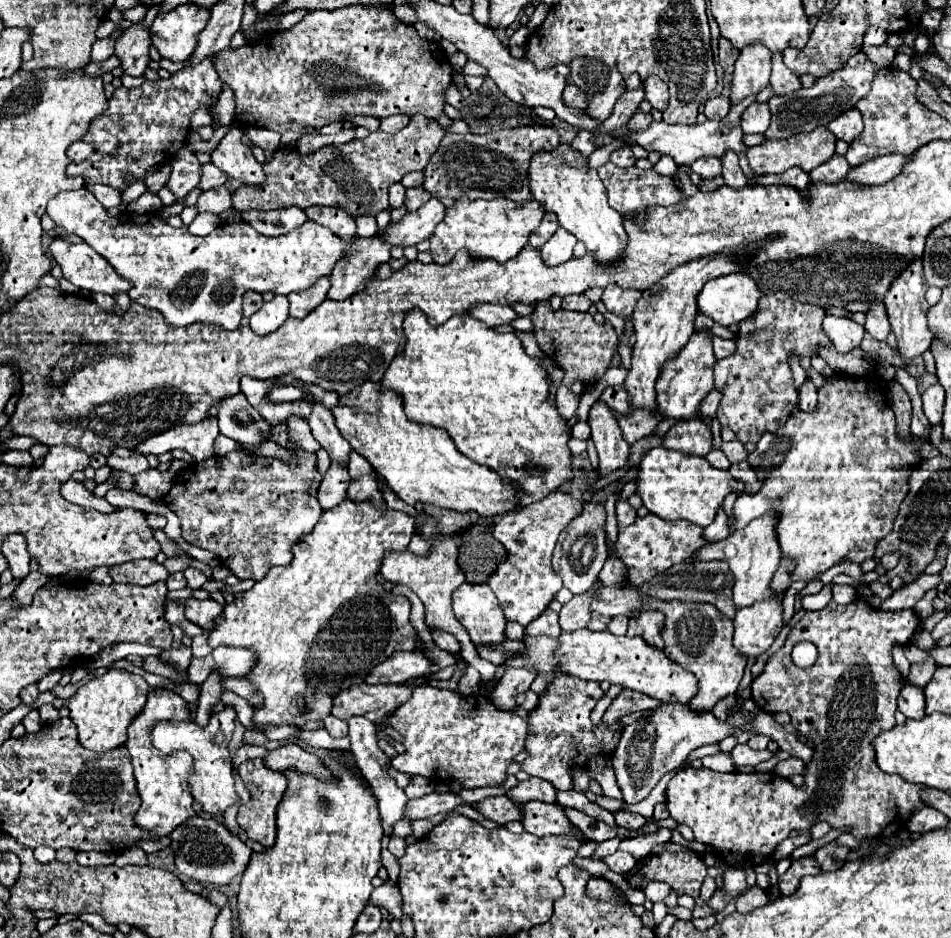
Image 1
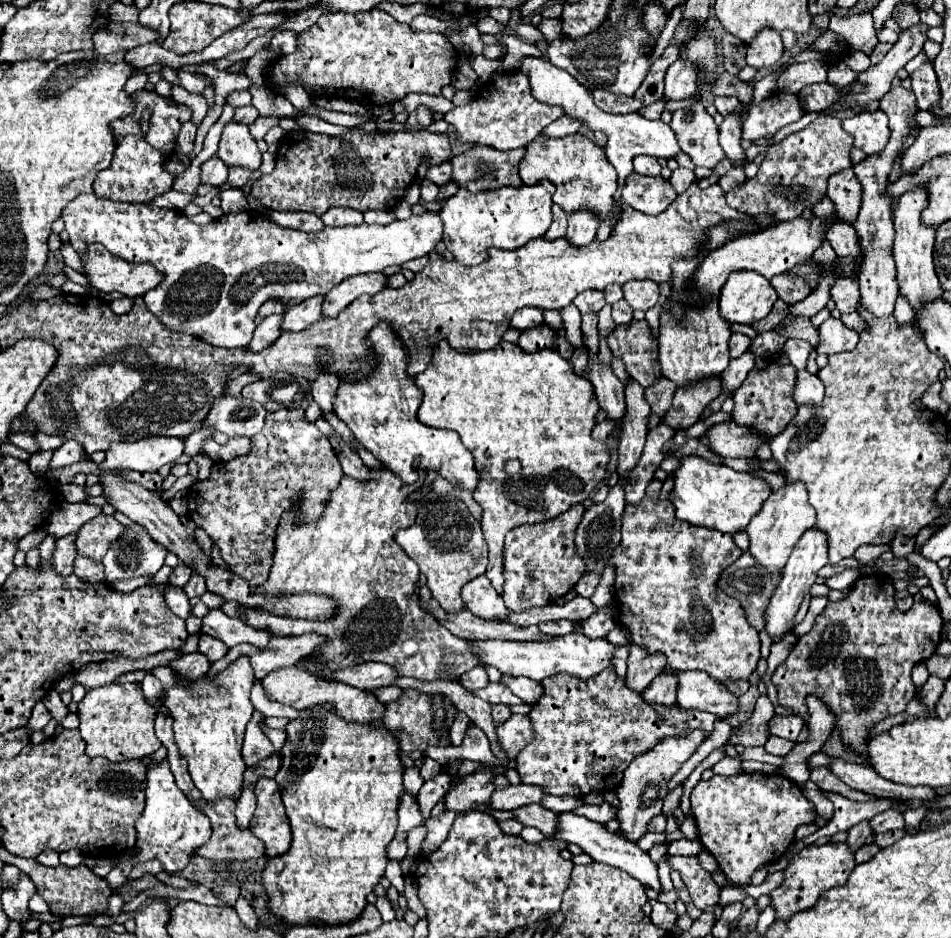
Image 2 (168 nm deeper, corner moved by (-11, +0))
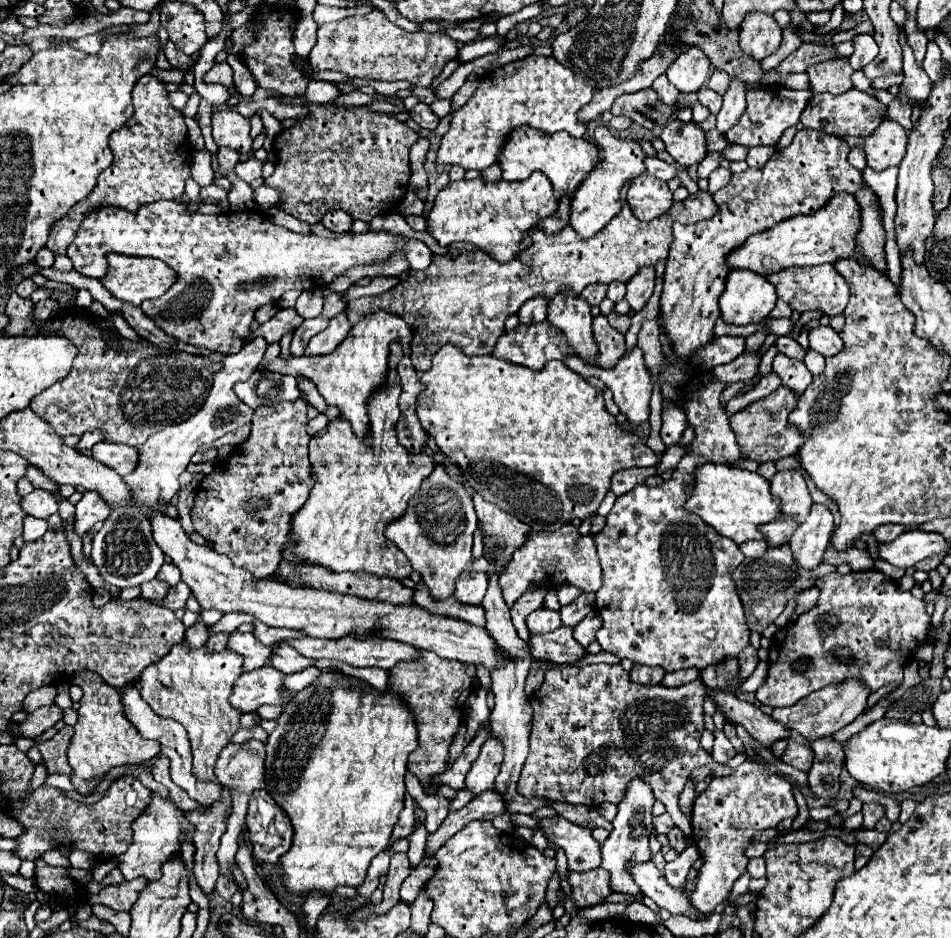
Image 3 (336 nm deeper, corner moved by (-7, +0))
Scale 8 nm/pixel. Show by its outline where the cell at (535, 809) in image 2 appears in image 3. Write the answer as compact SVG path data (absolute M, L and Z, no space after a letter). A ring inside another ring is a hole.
M564 816L538 818L536 822L548 842L566 852L568 870L586 872L600 866L600 844L592 838L590 828L576 826Z

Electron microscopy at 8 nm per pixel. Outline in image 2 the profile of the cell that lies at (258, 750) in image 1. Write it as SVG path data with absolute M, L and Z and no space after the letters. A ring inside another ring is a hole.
M244 790L238 804L236 804L236 824L240 830L250 830L250 820L252 820L252 814L256 810L256 796L254 796L254 790Z

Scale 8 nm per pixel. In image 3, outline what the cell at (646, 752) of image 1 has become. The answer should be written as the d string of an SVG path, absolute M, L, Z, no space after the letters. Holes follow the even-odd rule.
M640 776L630 780L628 790L626 790L622 802L618 804L618 814L612 820L614 830L610 832L610 836L602 844L602 868L606 868L610 872L612 892L626 892L626 894L638 894L640 892L638 884L632 880L630 872L626 870L626 864L630 860L636 860L636 862L650 860L648 838L652 834L652 806L654 806L654 802L656 800L654 800L654 794L650 792L650 786Z

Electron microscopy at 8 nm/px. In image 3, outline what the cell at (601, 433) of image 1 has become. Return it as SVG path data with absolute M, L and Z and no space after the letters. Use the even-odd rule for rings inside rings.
M556 296L548 304L548 322L568 340L570 348L590 366L598 362L598 346L592 336L592 314L586 300L578 296Z

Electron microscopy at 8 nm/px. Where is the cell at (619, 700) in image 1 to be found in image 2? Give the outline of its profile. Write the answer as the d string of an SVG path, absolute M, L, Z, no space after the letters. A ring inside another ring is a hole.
M662 672L660 676L656 676L650 684L650 688L646 688L642 692L646 702L656 702L656 704L674 704L676 702L676 686L678 686L678 678L674 674Z

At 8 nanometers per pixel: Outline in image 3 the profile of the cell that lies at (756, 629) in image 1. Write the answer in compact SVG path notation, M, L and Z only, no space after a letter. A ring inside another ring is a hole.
M814 504L810 516L798 526L790 538L790 550L794 562L802 570L814 570L822 562L822 556L830 544L830 534L834 530L834 518L830 510L822 504Z

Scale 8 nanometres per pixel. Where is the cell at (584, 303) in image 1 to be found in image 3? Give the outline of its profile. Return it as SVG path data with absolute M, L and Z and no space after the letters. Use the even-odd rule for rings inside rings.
M592 284L586 286L580 294L580 298L584 298L590 306L598 306L604 298L606 298L606 284Z

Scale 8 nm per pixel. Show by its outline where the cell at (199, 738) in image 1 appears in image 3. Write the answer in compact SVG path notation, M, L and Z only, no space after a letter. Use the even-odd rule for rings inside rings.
M176 644L166 656L150 664L138 678L138 692L152 706L152 710L162 718L178 720L186 728L194 756L192 772L202 782L216 780L216 784L222 786L214 774L214 768L222 748L230 744L230 738L240 728L242 712L238 712L228 698L234 690L234 682L244 672L242 662L242 656L230 650L206 652L206 648L192 650L184 644Z

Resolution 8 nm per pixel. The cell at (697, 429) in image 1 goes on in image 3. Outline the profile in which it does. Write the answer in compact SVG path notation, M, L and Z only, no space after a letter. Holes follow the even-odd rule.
M780 386L770 396L760 400L760 412L742 410L730 418L730 426L734 428L736 440L740 444L740 452L748 460L756 460L756 462L772 460L772 462L776 462L778 458L796 454L796 450L802 446L802 432L788 424L788 414L796 406L796 402L798 402L798 396L794 392L790 392L788 388Z

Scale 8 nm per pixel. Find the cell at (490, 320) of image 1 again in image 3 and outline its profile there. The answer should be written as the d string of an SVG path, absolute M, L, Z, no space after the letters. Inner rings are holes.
M544 298L528 300L528 302L518 310L520 322L522 322L522 324L536 324L536 322L546 320L546 306L548 306L548 300L544 300Z

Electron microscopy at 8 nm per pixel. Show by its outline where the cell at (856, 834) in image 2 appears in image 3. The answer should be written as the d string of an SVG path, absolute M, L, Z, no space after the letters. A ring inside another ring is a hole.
M864 804L862 806L862 816L864 816L864 822L862 822L862 828L870 830L876 826L876 822L884 816L884 808L880 804Z

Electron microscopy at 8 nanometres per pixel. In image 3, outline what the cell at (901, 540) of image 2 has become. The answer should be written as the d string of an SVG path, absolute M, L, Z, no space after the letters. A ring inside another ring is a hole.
M884 524L874 532L874 536L878 542L886 542L886 540L896 540L898 534L902 534L902 532L904 532L904 528L898 524Z

